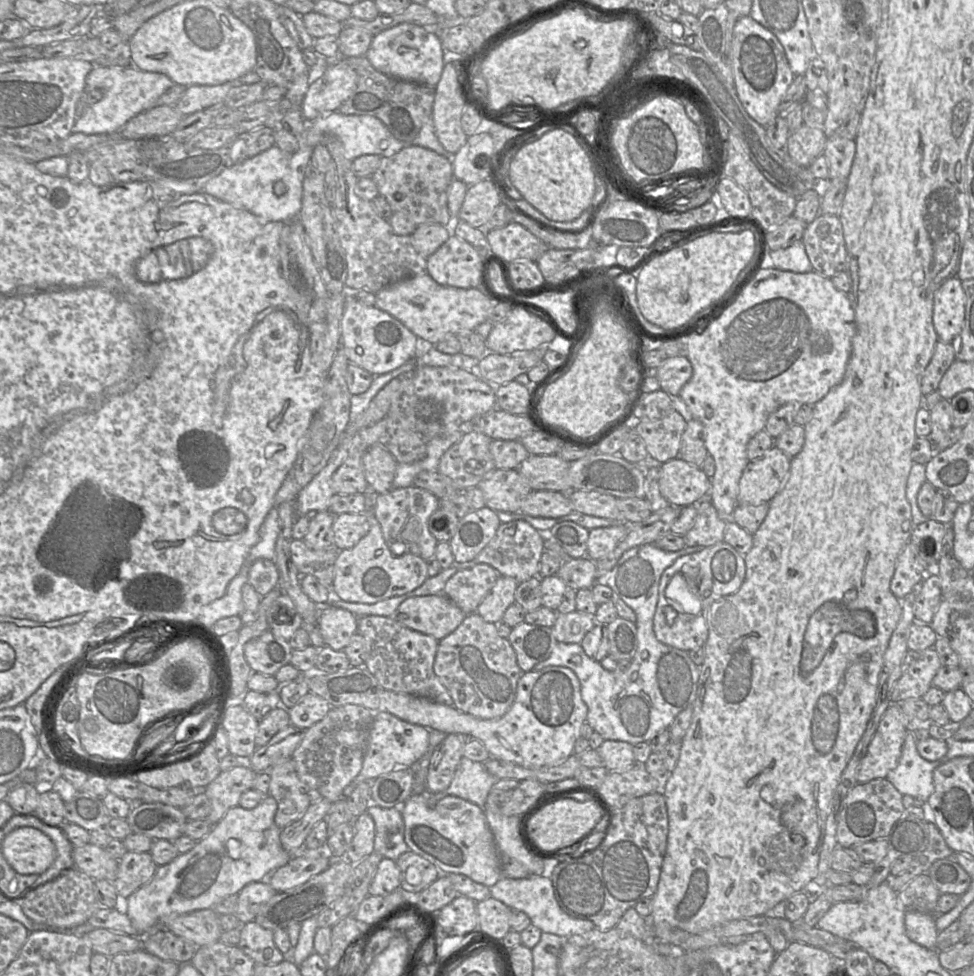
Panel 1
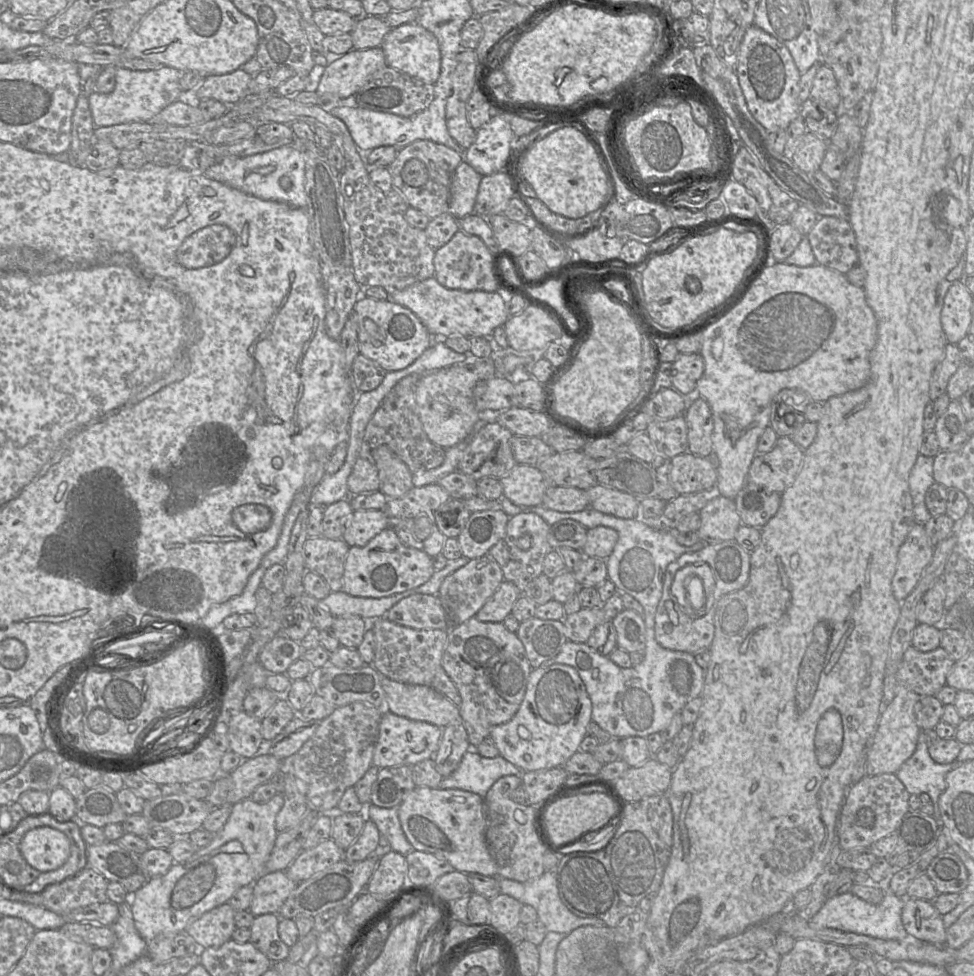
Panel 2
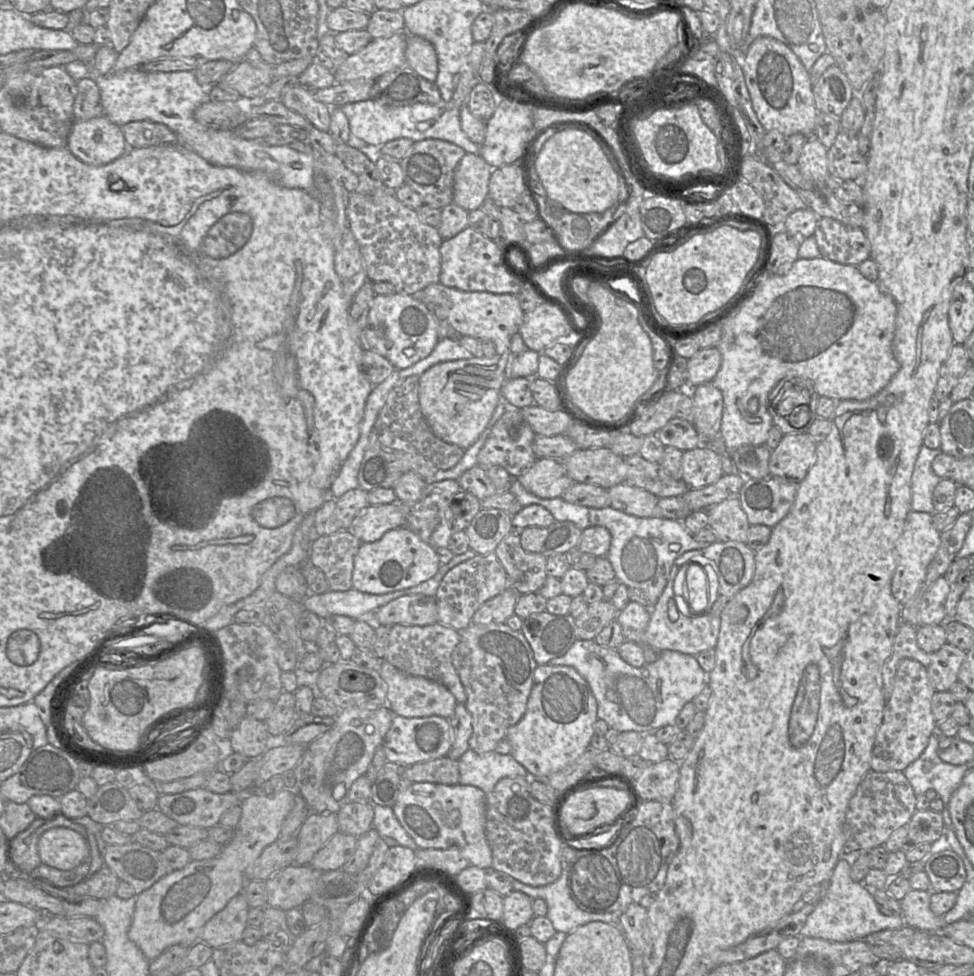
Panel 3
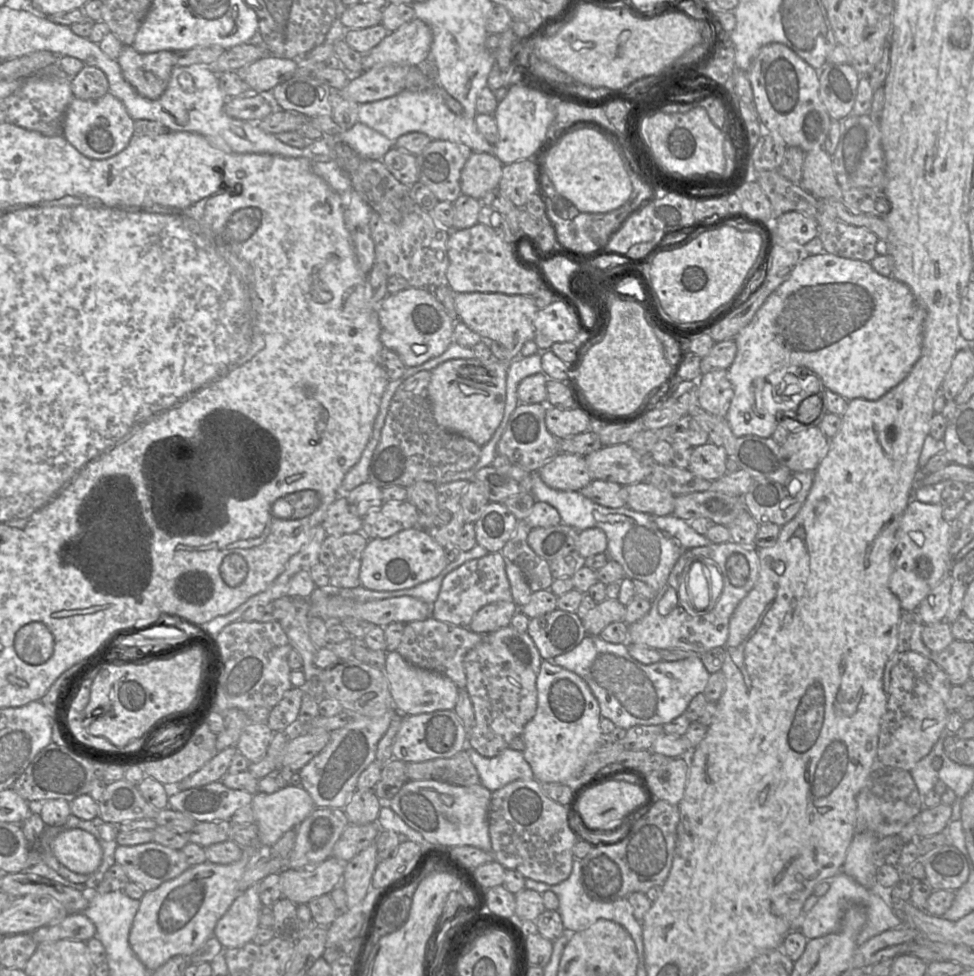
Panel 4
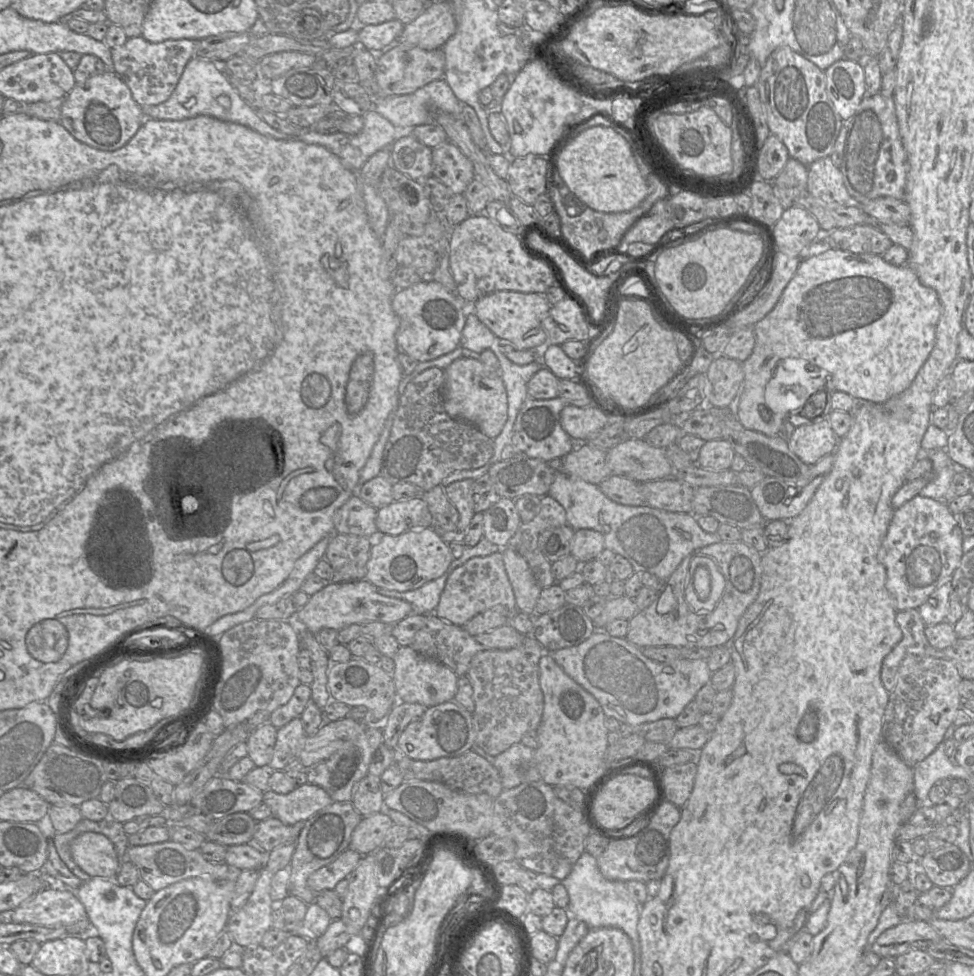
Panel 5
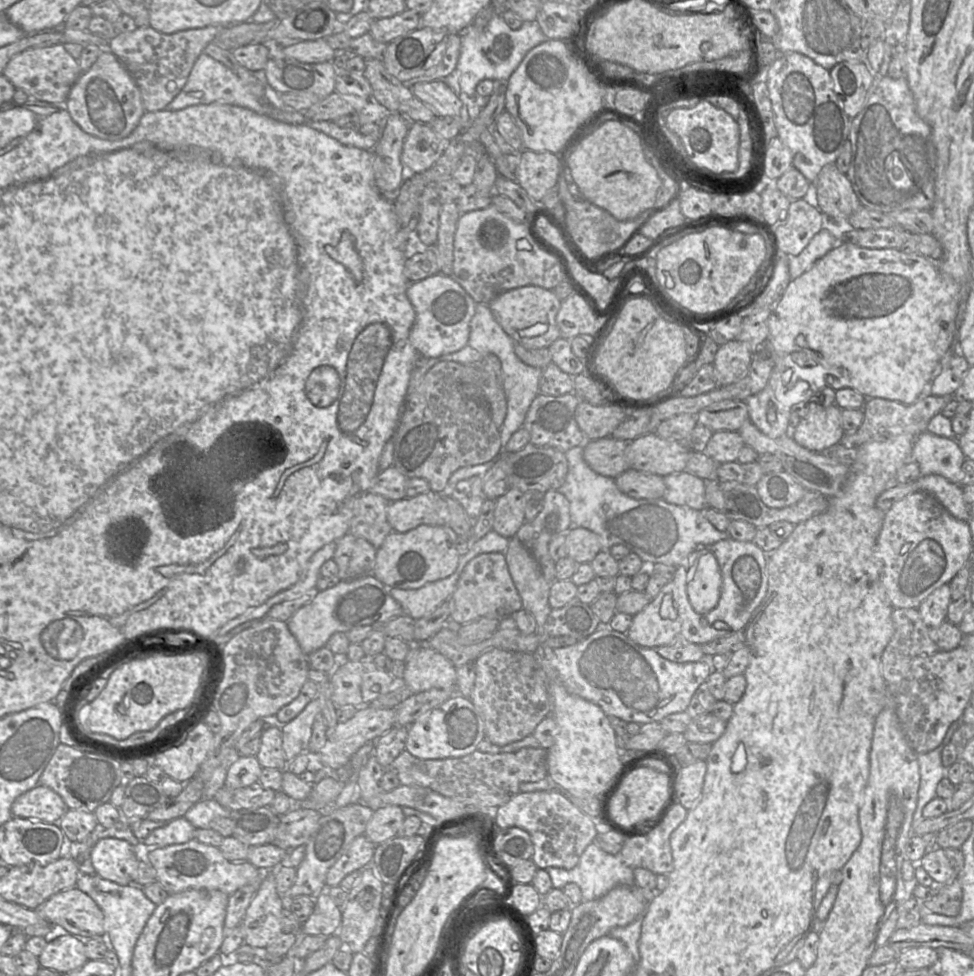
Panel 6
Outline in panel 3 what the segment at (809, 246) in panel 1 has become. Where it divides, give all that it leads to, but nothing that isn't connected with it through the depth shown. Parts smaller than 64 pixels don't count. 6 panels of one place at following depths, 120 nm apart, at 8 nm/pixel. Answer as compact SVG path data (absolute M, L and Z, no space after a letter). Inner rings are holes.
M821 217L813 235L821 257L831 261L858 266L871 257L871 245L862 228Z

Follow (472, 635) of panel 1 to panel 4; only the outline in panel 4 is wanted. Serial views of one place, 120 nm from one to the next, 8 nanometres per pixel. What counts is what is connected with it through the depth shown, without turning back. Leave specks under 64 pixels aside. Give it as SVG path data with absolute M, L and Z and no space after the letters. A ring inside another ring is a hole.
M511 625L486 634L483 641L466 654L463 660L466 690L475 713L475 725L468 735L467 745L482 756L492 758L509 748L511 741L522 734L537 710L536 680L541 663L541 655L530 635L517 631Z

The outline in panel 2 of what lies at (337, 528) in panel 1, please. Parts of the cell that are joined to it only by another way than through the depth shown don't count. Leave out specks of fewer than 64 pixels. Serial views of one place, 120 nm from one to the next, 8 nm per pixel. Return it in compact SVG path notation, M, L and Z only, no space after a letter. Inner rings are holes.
M382 509L353 511L346 522L341 538L350 547L361 547L387 527L389 521Z

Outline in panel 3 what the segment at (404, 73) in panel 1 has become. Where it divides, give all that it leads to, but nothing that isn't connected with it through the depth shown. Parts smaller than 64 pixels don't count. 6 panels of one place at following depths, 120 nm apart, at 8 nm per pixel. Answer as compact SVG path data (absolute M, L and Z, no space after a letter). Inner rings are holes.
M407 34L406 65L423 78L435 82L438 76L438 59L434 46L426 39Z

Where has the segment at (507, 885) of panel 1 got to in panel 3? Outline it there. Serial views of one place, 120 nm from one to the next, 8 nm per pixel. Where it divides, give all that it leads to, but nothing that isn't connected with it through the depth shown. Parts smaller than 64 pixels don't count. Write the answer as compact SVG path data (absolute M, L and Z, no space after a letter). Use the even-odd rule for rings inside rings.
M563 866L560 877L551 884L534 887L513 879L513 890L523 892L532 899L543 899L548 907L547 917L557 932L570 934L577 928L593 921L619 927L622 912L591 913L579 909L570 899L568 879L568 867Z

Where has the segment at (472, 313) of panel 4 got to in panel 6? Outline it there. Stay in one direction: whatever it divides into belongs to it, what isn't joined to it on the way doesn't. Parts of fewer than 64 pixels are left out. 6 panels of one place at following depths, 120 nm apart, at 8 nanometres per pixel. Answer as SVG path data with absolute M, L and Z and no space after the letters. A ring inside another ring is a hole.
M524 286L507 290L488 303L495 321L518 344L530 349L548 348L560 337L556 315L561 301L552 290L539 286Z

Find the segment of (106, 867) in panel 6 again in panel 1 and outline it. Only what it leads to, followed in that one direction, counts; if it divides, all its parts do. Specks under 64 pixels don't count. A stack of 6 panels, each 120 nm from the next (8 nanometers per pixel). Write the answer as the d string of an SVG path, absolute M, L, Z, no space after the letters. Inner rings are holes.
M19 827L7 834L2 853L11 868L22 875L41 875L57 855L53 841L33 827Z

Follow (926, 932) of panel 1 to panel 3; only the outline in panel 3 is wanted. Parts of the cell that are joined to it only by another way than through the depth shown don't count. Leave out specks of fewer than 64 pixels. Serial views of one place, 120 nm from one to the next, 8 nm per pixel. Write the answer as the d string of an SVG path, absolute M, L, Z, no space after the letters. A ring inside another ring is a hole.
M910 889L900 900L900 905L906 925L932 932L942 930L942 919L937 917L930 908L930 892Z

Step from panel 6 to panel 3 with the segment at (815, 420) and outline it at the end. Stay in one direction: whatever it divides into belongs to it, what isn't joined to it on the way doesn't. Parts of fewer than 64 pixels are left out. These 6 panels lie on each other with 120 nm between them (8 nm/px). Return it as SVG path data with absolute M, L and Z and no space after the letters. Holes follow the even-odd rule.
M808 433L783 435L778 446L771 451L769 460L770 476L776 476L800 483L815 461L817 444Z

